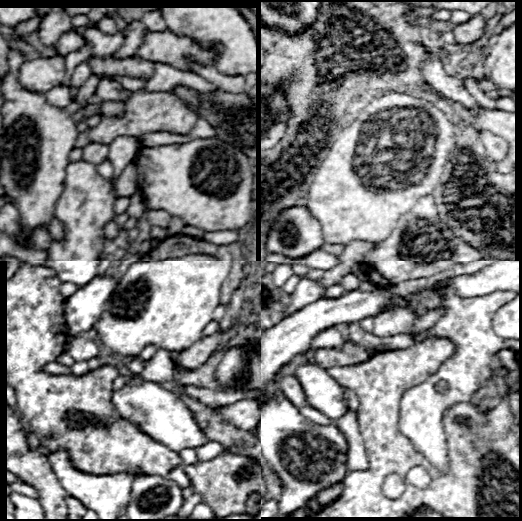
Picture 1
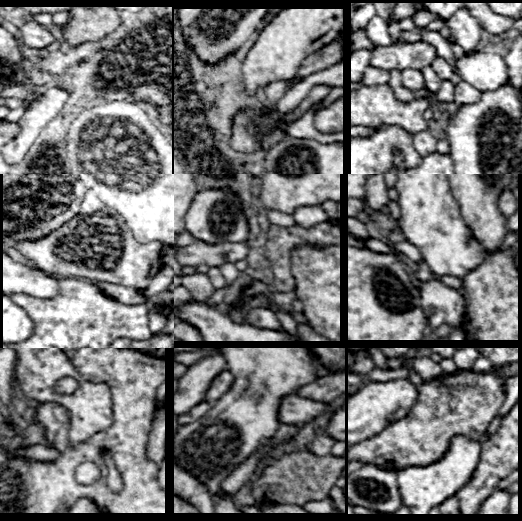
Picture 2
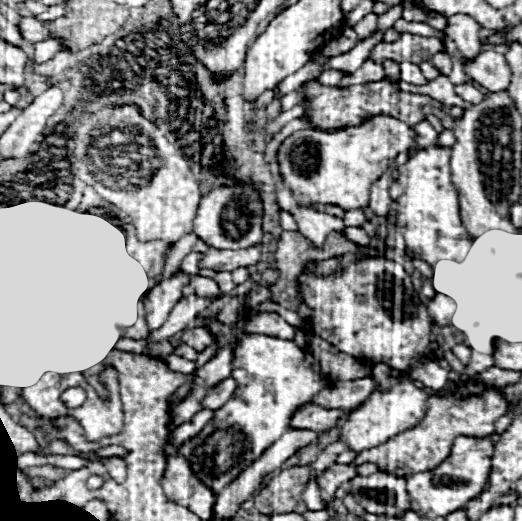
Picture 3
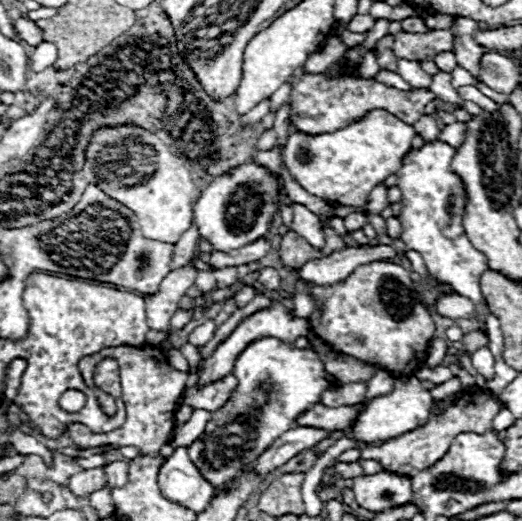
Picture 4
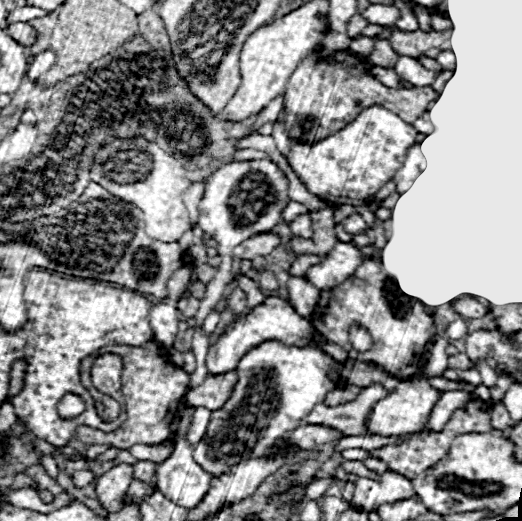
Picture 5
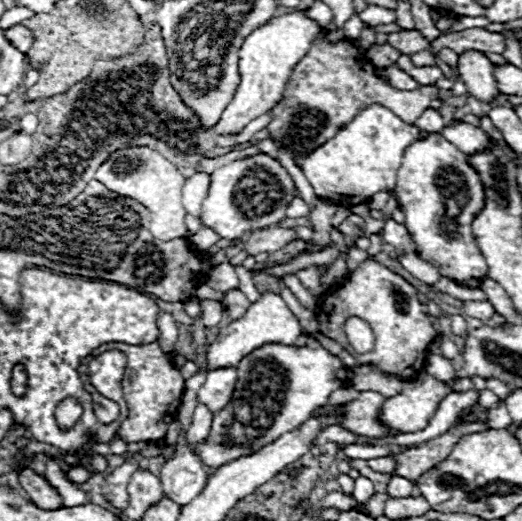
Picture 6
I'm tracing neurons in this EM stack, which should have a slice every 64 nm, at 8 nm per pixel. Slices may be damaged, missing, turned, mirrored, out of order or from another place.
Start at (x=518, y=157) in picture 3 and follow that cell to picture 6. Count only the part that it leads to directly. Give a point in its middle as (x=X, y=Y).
(x=499, y=228)

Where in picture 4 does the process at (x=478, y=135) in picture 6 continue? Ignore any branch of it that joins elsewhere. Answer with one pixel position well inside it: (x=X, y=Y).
(x=454, y=135)

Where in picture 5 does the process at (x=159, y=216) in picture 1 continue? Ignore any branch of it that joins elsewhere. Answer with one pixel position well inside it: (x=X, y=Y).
(x=355, y=225)

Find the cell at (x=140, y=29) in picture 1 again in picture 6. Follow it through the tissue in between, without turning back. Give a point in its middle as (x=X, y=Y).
(x=354, y=27)

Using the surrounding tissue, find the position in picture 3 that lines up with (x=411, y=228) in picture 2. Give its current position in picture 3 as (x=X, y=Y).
(x=415, y=236)

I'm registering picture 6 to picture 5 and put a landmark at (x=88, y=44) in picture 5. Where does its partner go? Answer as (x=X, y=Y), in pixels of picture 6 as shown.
(x=88, y=44)

